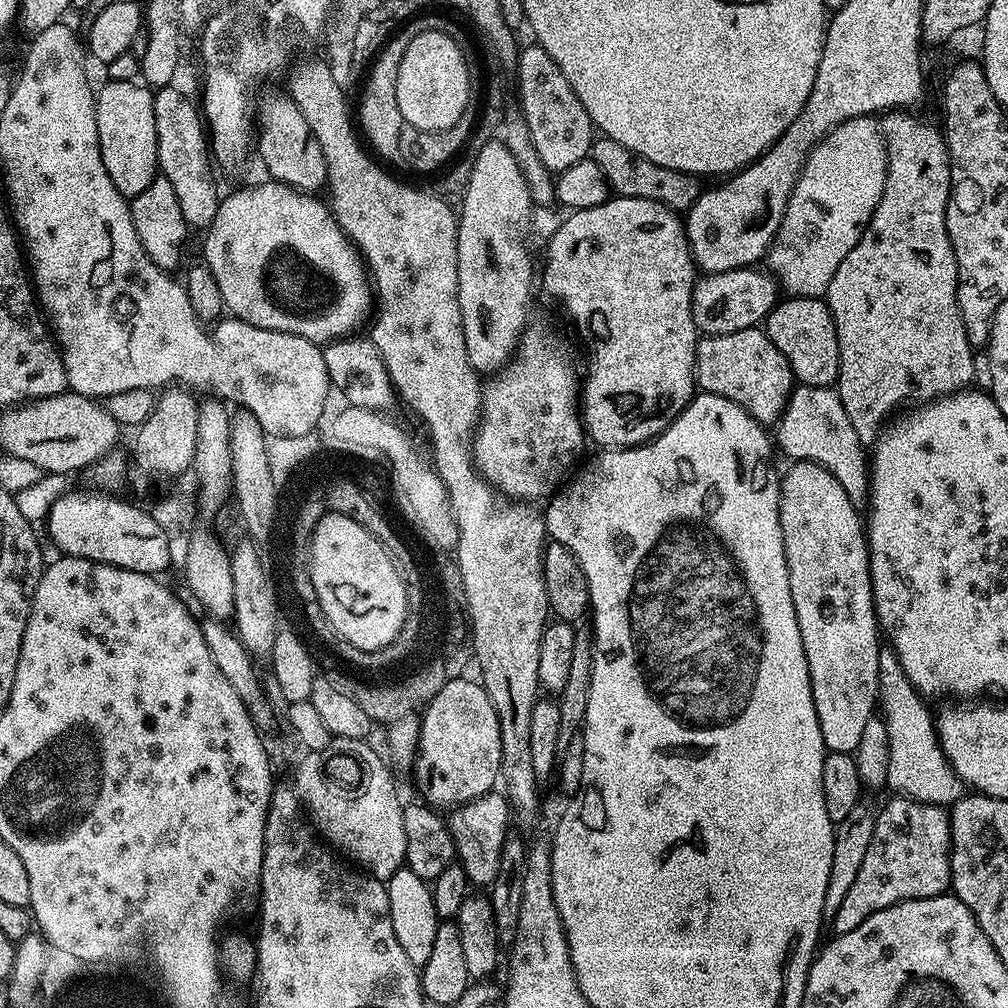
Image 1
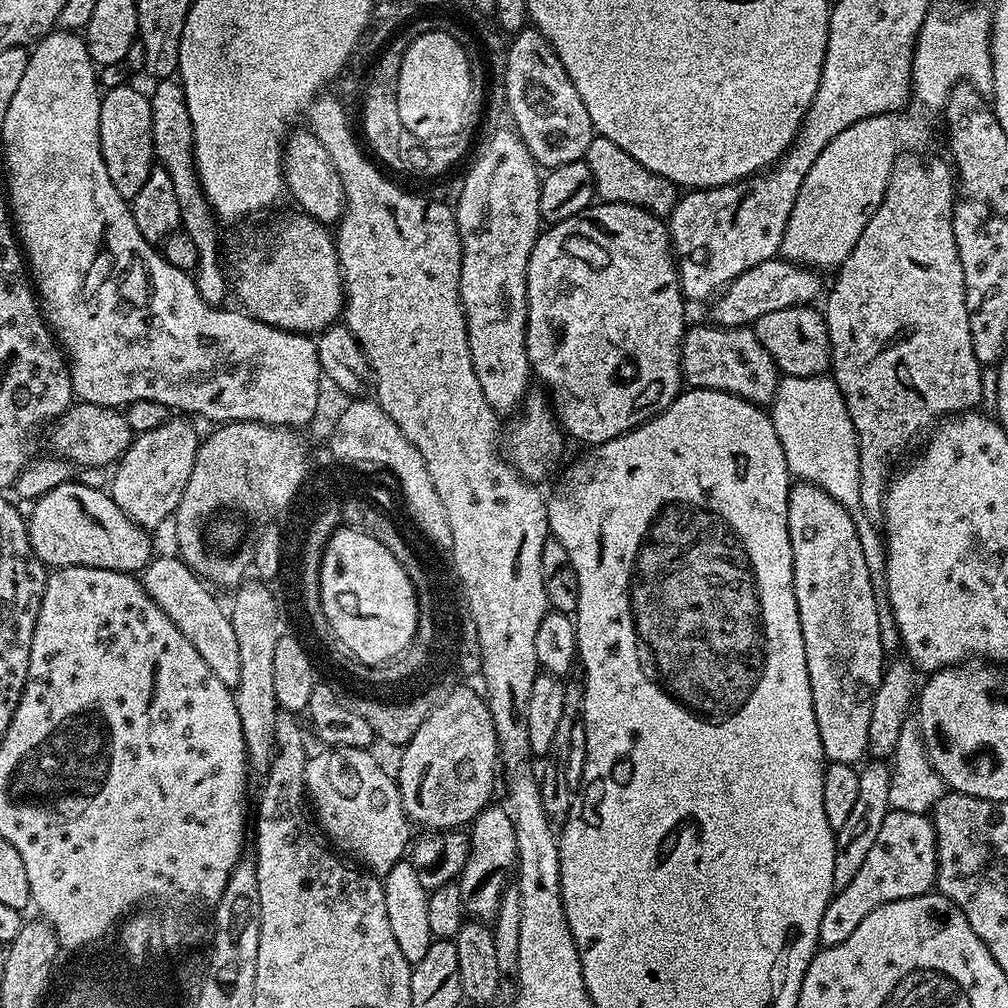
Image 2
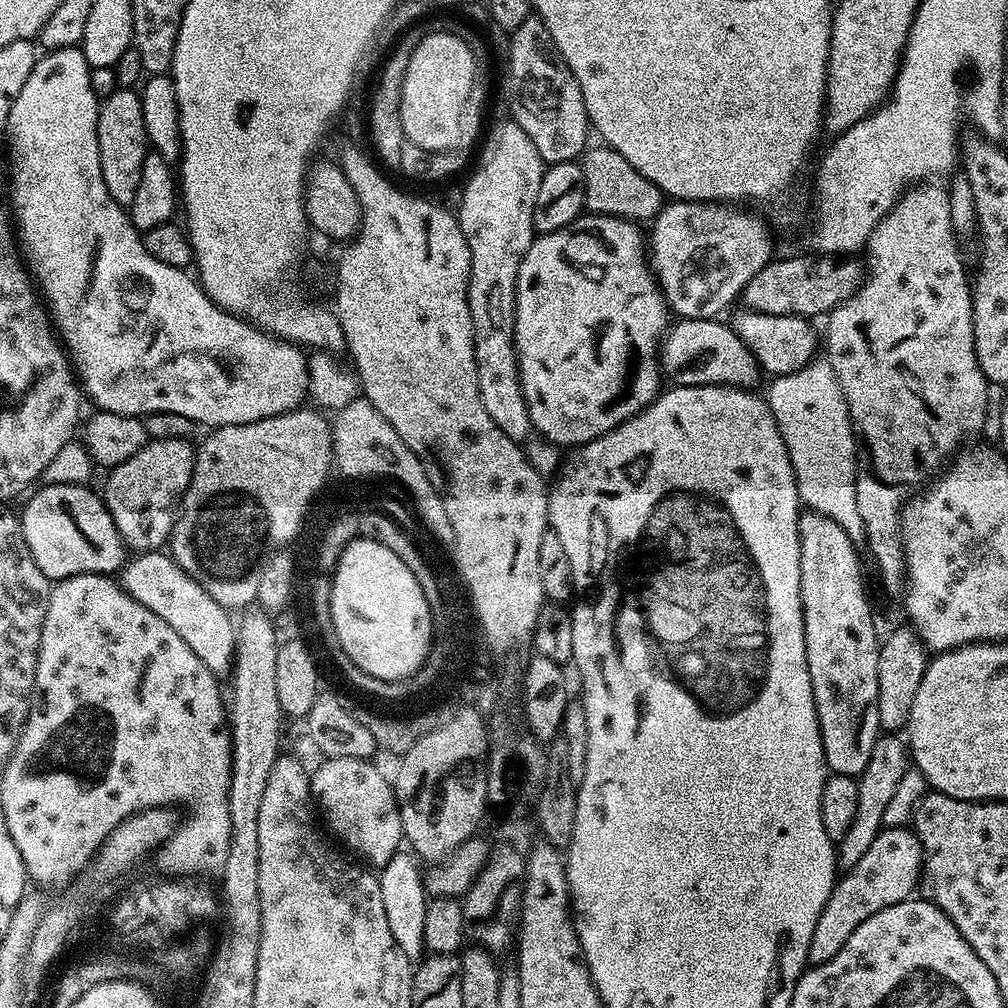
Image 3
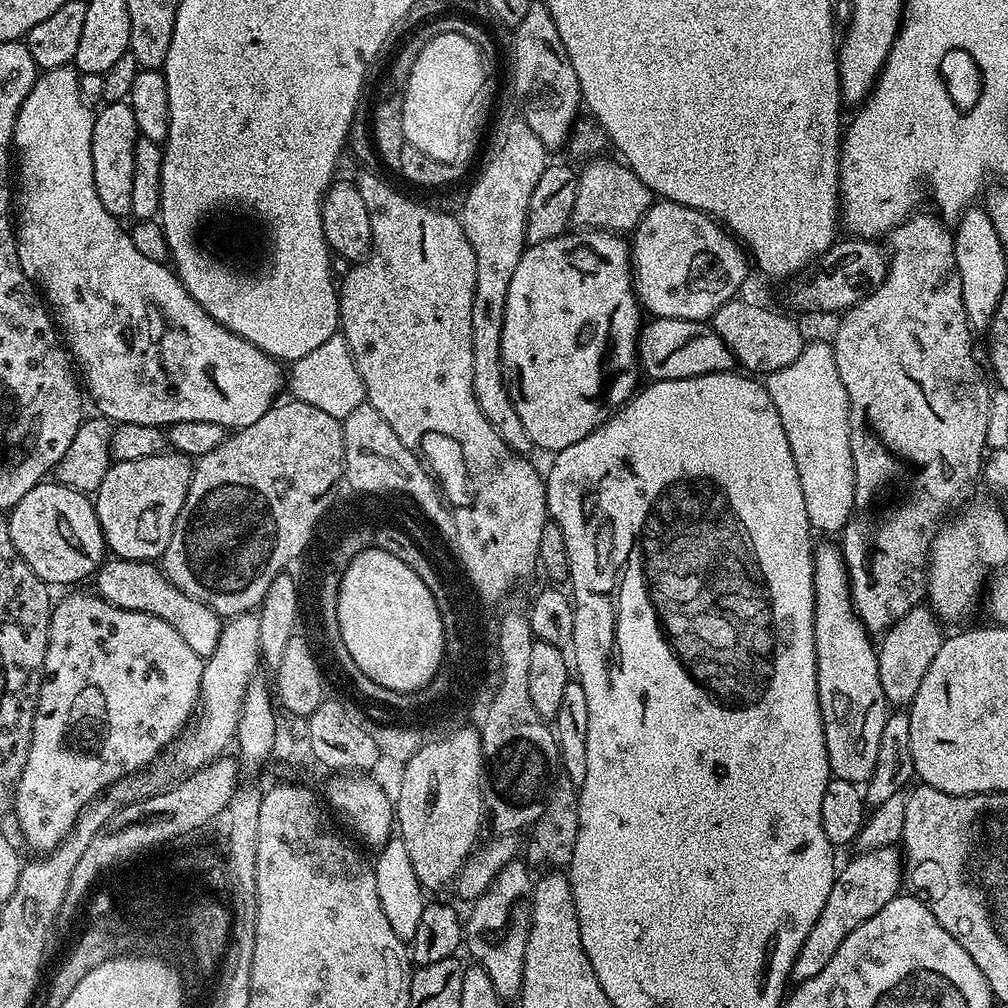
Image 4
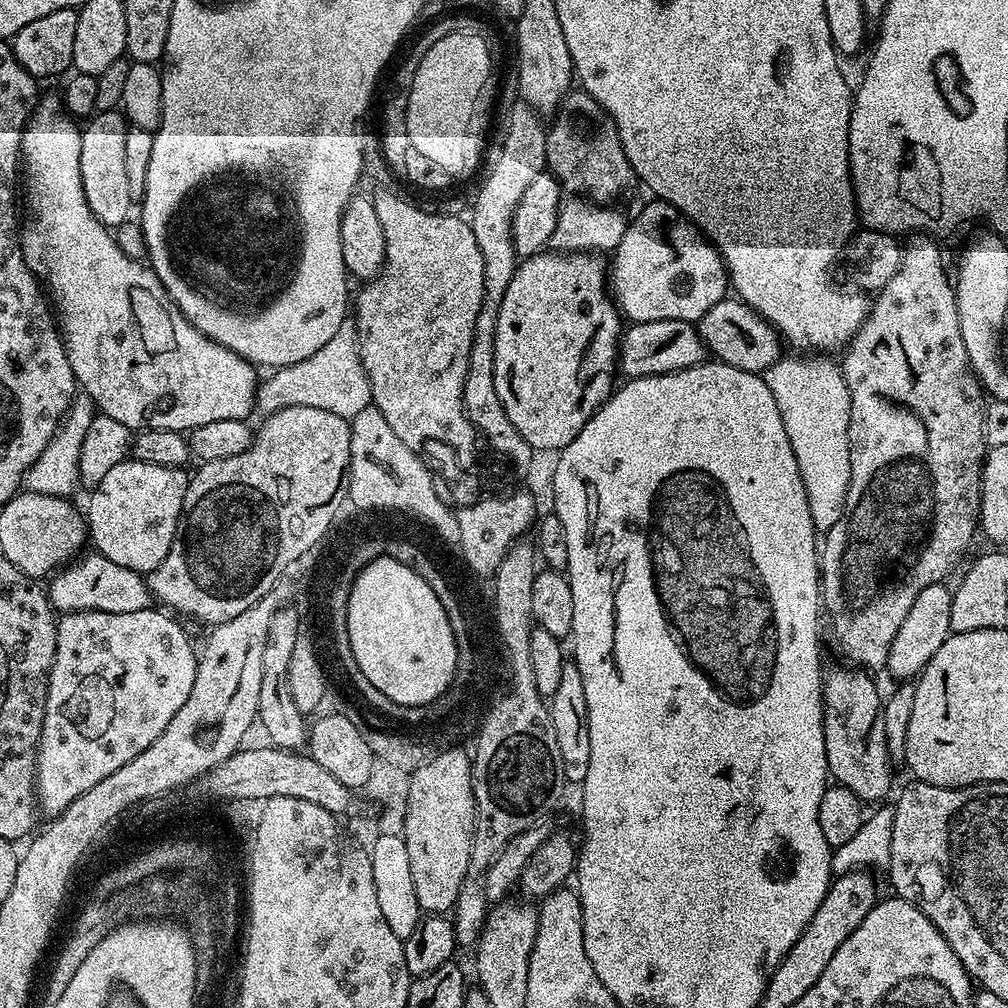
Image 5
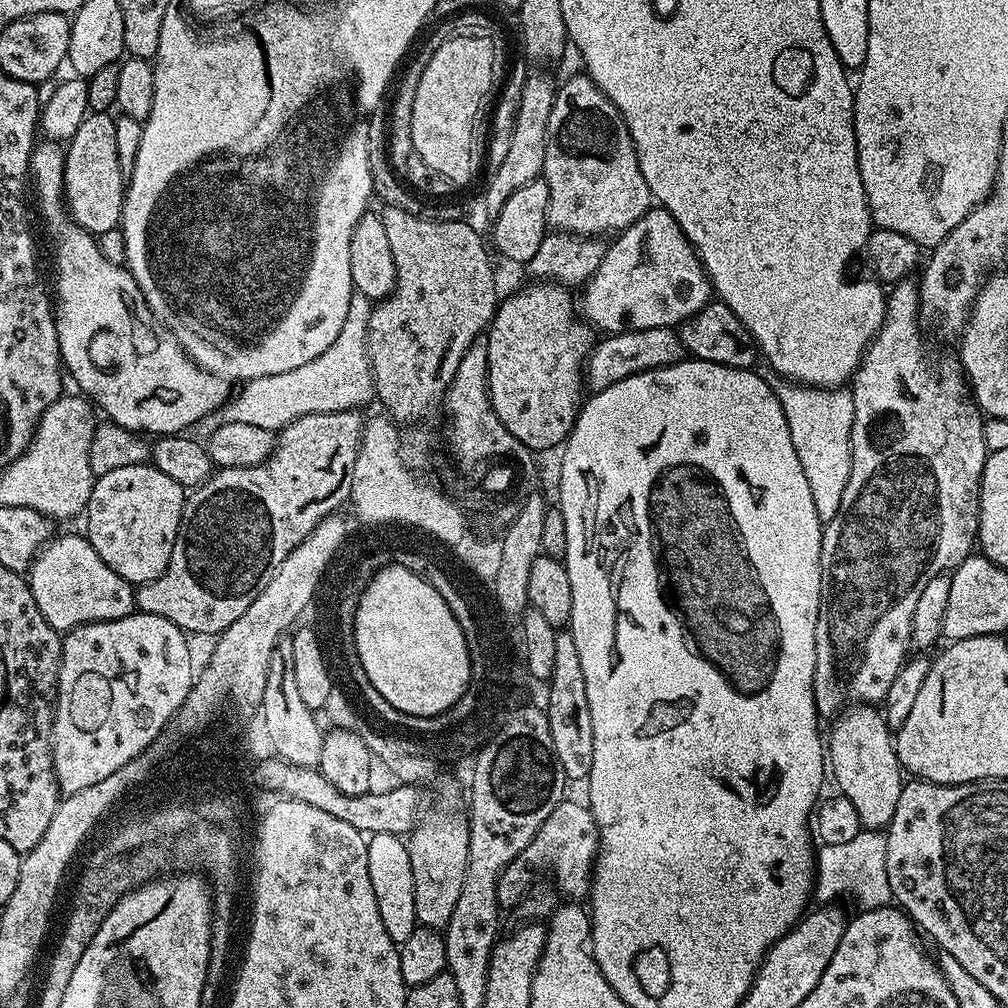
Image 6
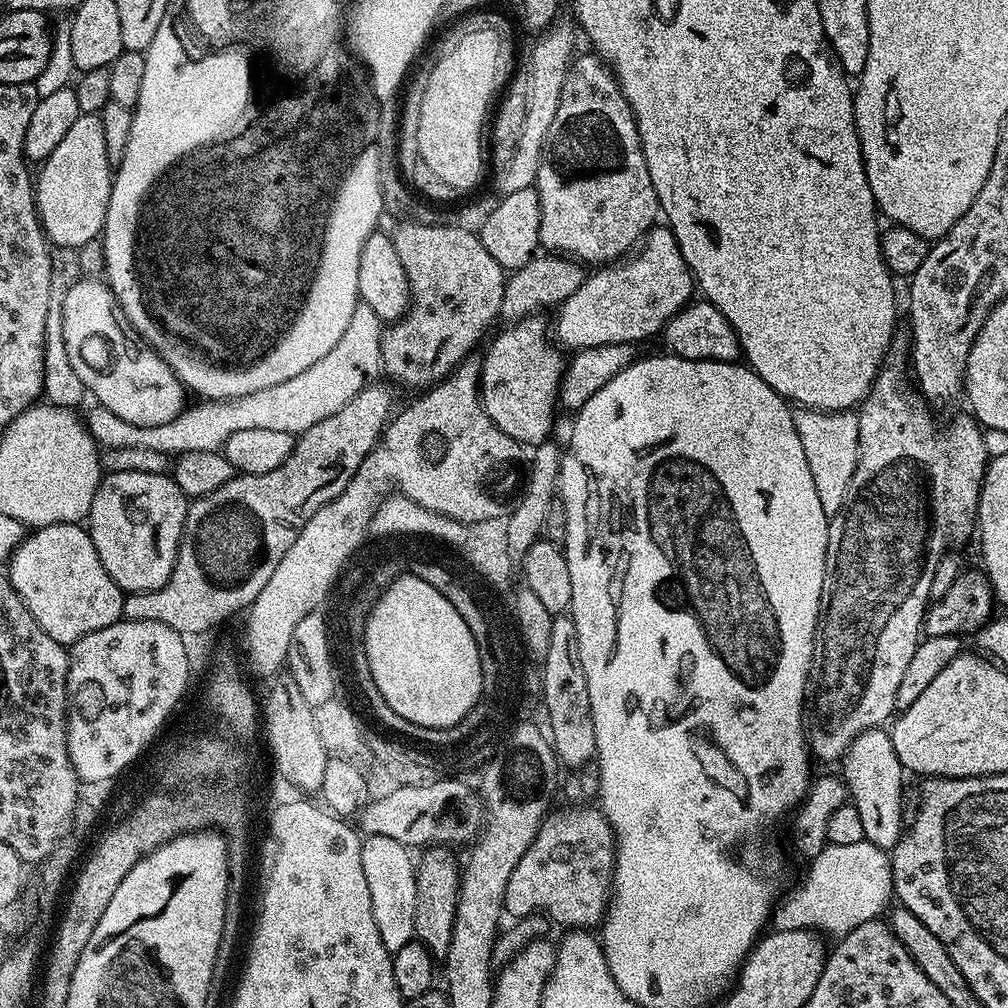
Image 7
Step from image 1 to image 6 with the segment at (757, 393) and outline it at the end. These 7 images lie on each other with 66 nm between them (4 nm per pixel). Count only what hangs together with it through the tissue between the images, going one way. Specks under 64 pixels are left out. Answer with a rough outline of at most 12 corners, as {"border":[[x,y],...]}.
{"border":[[675,327],[617,332],[593,343],[589,393],[686,356]]}

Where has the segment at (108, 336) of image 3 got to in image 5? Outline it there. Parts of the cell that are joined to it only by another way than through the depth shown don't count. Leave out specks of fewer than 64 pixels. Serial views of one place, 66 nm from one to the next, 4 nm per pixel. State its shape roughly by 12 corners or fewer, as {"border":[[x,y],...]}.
{"border":[[59,95],[20,249],[77,385],[133,430],[248,420],[257,369],[90,210]]}

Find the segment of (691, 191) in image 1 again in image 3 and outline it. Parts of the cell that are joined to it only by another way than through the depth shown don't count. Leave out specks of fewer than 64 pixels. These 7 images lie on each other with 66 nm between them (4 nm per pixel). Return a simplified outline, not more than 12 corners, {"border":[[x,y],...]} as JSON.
{"border":[[618,150],[582,156],[585,209],[633,222],[666,203]]}

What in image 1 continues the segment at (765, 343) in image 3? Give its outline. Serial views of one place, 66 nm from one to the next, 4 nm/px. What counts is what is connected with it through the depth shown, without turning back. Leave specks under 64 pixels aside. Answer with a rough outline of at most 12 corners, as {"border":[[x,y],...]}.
{"border":[[815,296],[781,299],[763,321],[800,384],[840,377],[838,330]]}

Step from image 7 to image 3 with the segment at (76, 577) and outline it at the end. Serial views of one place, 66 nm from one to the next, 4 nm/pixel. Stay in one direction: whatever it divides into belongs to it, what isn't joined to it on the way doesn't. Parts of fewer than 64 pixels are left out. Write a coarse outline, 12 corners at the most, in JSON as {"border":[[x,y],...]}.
{"border":[[167,551],[133,555],[118,583],[217,678],[238,631]]}

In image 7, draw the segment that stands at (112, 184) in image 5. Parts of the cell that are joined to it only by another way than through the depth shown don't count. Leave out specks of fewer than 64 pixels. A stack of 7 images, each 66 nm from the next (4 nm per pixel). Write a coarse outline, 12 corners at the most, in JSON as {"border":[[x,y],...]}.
{"border":[[99,115],[39,168],[45,237],[77,250],[104,230],[114,179]]}

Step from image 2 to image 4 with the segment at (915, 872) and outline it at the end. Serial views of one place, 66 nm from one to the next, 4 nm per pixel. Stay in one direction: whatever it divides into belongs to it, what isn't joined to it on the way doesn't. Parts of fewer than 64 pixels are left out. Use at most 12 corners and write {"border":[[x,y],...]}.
{"border":[[895,847],[841,867],[791,979],[814,978],[866,918],[901,895]]}

